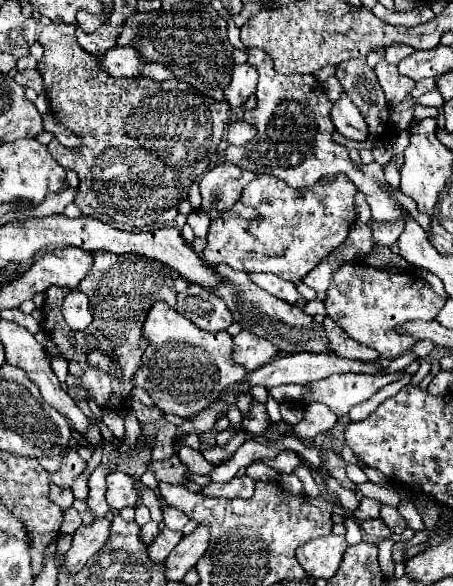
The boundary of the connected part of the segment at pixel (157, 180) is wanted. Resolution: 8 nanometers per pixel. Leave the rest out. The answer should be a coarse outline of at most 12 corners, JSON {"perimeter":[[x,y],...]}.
{"perimeter":[[51,23],[37,71],[83,141],[81,213],[175,221],[231,119],[177,77],[109,77]]}

